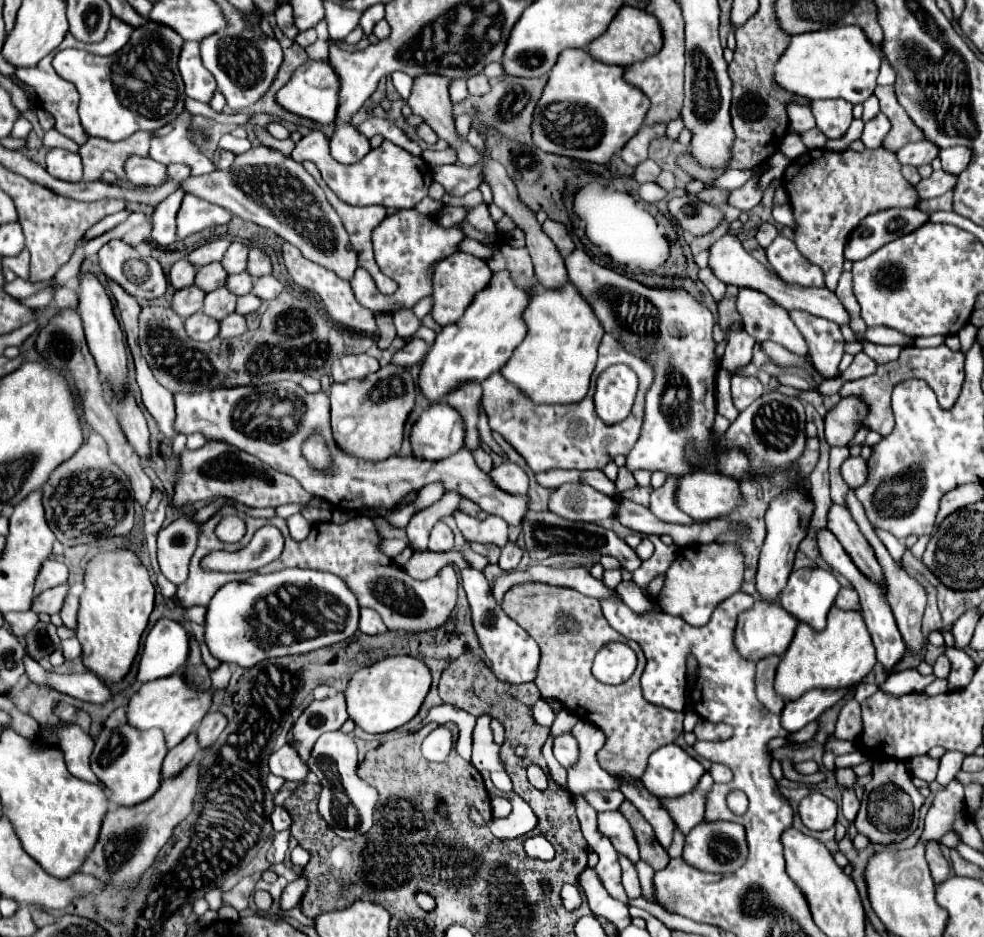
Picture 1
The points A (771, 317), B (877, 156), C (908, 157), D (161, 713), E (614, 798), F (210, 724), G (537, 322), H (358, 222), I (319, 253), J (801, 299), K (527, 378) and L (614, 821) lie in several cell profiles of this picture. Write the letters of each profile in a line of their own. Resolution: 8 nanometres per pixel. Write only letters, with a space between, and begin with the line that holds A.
A
B
C
D
E
F
G K
H
I
J
L

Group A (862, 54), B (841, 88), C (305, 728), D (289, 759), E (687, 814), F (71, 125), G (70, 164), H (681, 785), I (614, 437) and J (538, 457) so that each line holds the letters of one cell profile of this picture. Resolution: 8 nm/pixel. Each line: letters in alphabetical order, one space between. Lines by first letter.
A B
C
D
E
F
G
H
I J

